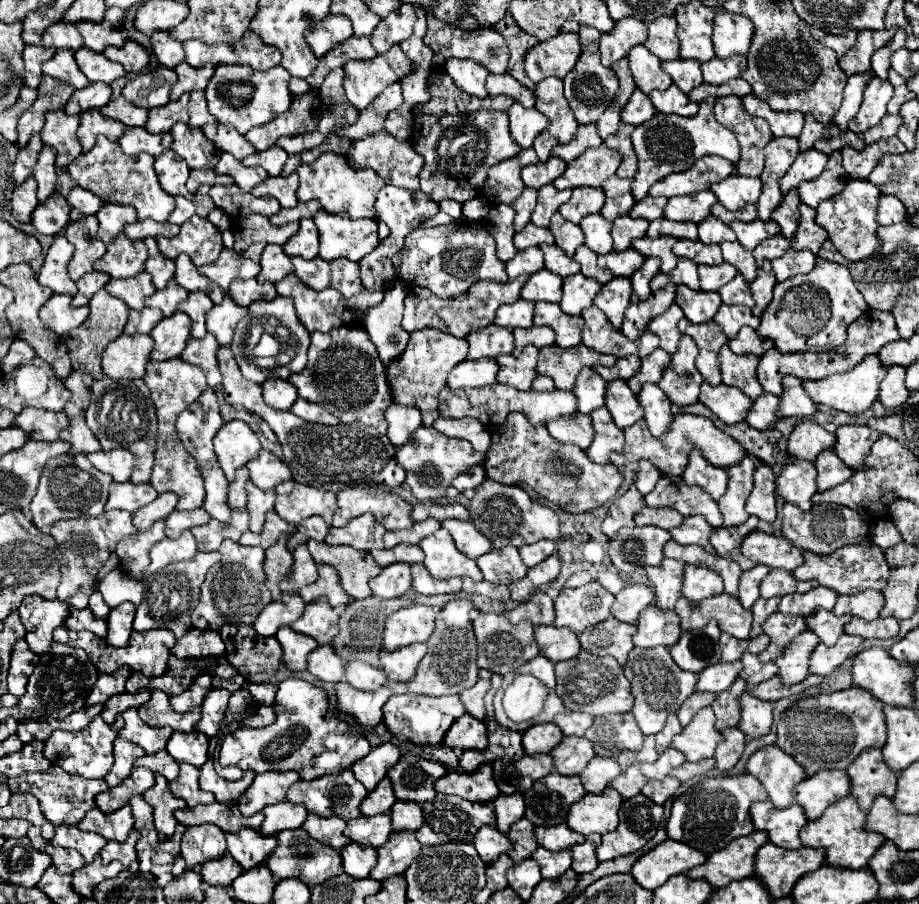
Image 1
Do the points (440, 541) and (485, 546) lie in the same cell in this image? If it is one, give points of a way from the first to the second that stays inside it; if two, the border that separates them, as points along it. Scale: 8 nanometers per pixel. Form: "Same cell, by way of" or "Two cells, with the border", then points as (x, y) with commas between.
Two cells, with the border (441, 527), (450, 532), (456, 548), (460, 552), (476, 561)

